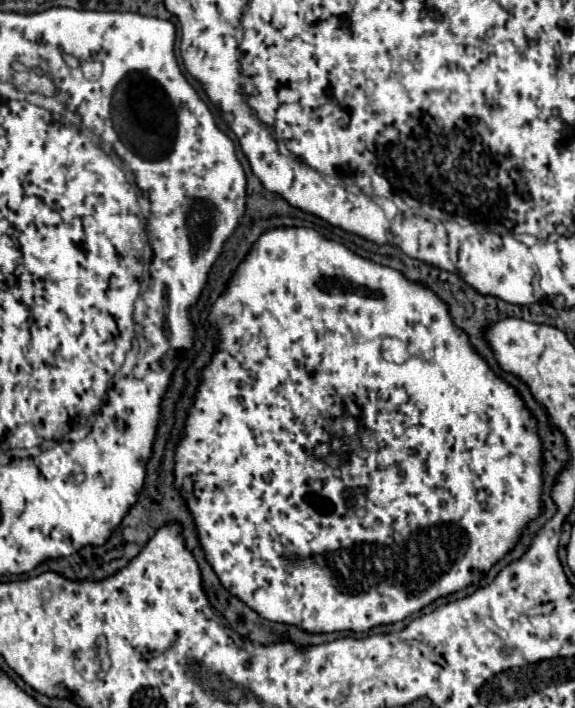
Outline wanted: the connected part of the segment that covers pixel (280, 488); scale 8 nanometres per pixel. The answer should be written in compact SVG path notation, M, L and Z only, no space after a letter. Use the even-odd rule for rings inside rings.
M278 228L278 230L268 230L264 232L258 242L254 244L252 252L244 258L244 262L238 266L236 270L236 276L234 280L230 282L228 286L228 294L220 296L214 306L212 306L212 314L210 314L210 322L212 326L218 328L218 334L220 334L220 348L216 350L216 354L212 356L212 362L208 368L202 370L202 384L196 392L196 402L188 414L188 420L186 420L186 428L184 428L184 440L180 442L178 450L176 450L176 486L182 490L182 484L186 478L194 480L194 490L190 494L186 494L182 490L182 496L186 498L186 504L192 512L192 516L196 518L196 526L198 526L198 534L200 534L200 542L202 542L202 548L206 552L206 558L208 562L212 564L214 572L218 574L222 586L234 594L236 598L240 598L242 602L246 602L252 610L256 610L262 618L266 620L272 620L272 622L282 622L282 624L294 624L306 632L338 632L338 630L354 630L354 632L366 632L374 626L380 626L380 624L390 624L390 622L398 622L398 620L404 620L406 616L418 612L420 608L428 606L432 600L440 598L440 596L448 596L456 590L462 590L466 588L468 584L474 584L482 578L482 574L486 570L492 568L492 564L496 564L516 542L518 542L518 536L520 532L526 528L526 524L530 520L534 520L538 514L540 514L540 484L542 484L542 452L540 452L540 440L538 440L538 434L536 434L536 422L532 420L530 412L524 408L524 402L520 400L520 396L516 394L514 388L510 388L504 380L500 380L498 376L494 376L494 372L488 368L488 364L470 348L468 344L468 338L462 330L458 330L452 320L450 320L450 314L448 314L448 308L422 284L414 284L414 282L408 282L400 272L392 270L392 268L386 268L386 266L378 266L370 260L364 260L356 254L352 254L346 246L338 244L338 242L330 242L326 238L322 238L316 230L312 228ZM384 338L398 338L398 340L404 340L408 346L410 346L410 360L404 362L404 364L390 364L386 362L382 356L380 356L380 342ZM334 436L340 436L342 444L344 446L332 448L332 440Z

